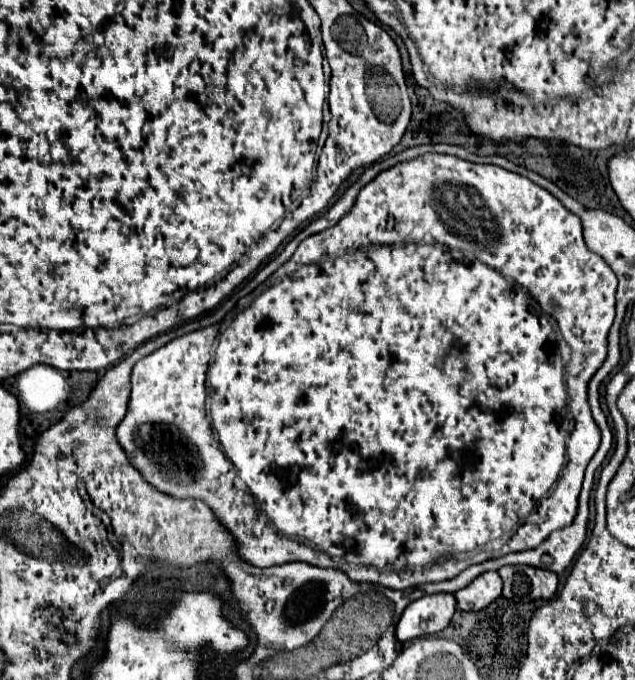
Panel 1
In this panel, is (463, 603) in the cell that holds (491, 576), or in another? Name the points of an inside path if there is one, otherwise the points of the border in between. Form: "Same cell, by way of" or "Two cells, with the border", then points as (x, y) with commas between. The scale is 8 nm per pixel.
Same cell, by way of (489, 591), (462, 600)

